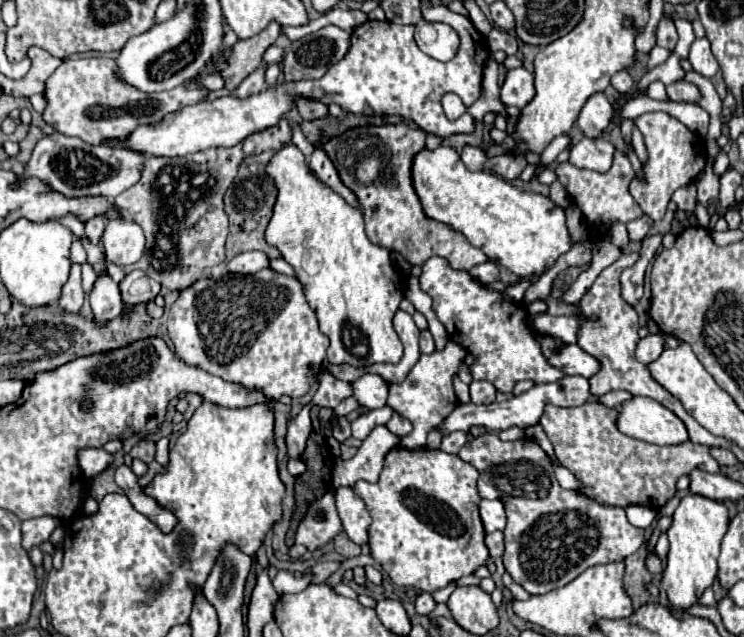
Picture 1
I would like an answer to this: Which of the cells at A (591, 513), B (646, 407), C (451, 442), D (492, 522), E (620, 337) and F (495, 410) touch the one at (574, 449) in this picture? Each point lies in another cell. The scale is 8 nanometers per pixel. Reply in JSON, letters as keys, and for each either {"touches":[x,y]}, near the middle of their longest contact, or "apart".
{"A":{"touches":[597,501]},"B":{"touches":[643,440]},"C":"apart","D":"apart","E":{"touches":[698,444]},"F":{"touches":[559,406]}}

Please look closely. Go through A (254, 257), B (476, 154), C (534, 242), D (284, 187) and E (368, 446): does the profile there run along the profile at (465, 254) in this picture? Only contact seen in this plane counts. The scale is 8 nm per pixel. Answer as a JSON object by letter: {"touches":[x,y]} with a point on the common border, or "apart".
{"A":"apart","B":"apart","C":{"touches":[434,218]},"D":{"touches":[367,235]},"E":"apart"}

